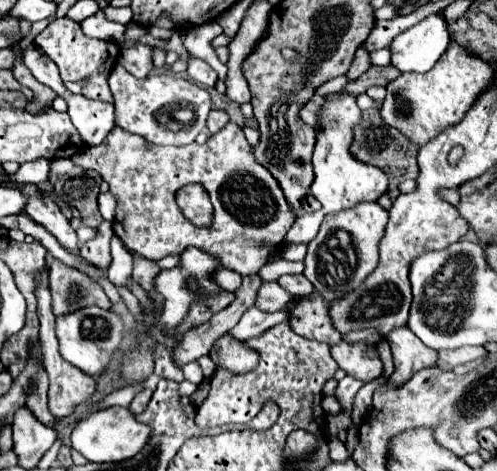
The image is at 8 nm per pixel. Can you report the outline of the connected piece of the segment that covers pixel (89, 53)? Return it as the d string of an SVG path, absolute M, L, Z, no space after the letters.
M65 16L61 20L51 22L41 34L37 34L35 46L39 46L43 50L43 54L47 54L57 64L63 82L87 80L87 84L83 86L83 92L81 92L83 96L111 102L111 90L109 90L107 78L111 74L111 68L117 64L117 56L119 56L119 46L115 42L85 36L81 32L81 26Z

